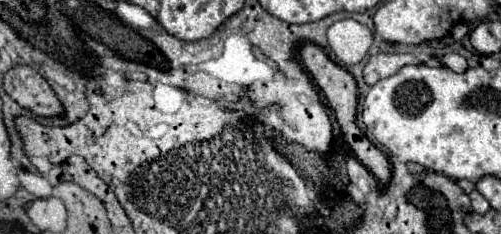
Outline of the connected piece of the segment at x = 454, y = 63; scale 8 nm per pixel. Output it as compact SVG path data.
M449 52L449 54L445 54L445 56L441 56L439 58L445 66L449 66L451 70L455 70L455 72L461 72L461 70L467 70L469 68L469 64L467 64L467 60L463 58L463 56L459 56L459 54L455 54L455 52Z

